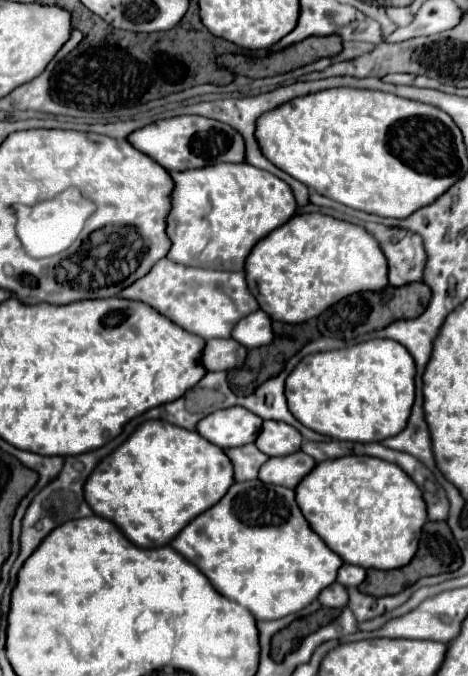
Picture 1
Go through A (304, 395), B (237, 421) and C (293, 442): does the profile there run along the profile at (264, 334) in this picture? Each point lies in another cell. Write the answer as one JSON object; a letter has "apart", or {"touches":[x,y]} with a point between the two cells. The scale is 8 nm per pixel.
{"A":"apart","B":"apart","C":"apart"}

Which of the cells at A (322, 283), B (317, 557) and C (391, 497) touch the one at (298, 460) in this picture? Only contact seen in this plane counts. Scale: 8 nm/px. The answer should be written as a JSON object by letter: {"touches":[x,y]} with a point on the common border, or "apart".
{"A":"apart","B":{"touches":[275,484]},"C":{"touches":[305,475]}}

